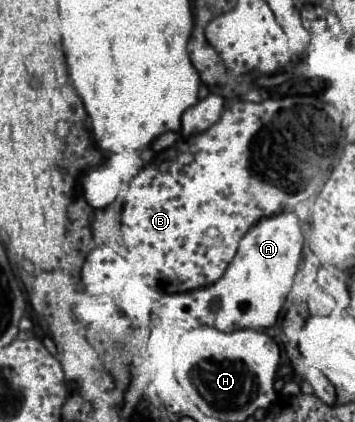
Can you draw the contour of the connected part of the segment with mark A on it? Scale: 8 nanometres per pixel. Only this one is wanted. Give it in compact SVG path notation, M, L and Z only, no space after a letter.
M295 213L263 217L239 241L239 249L225 275L213 285L181 293L179 305L187 305L185 313L189 313L191 323L197 319L199 323L211 325L219 331L233 331L237 327L267 329L277 321L283 301L291 291L301 253L303 235Z

